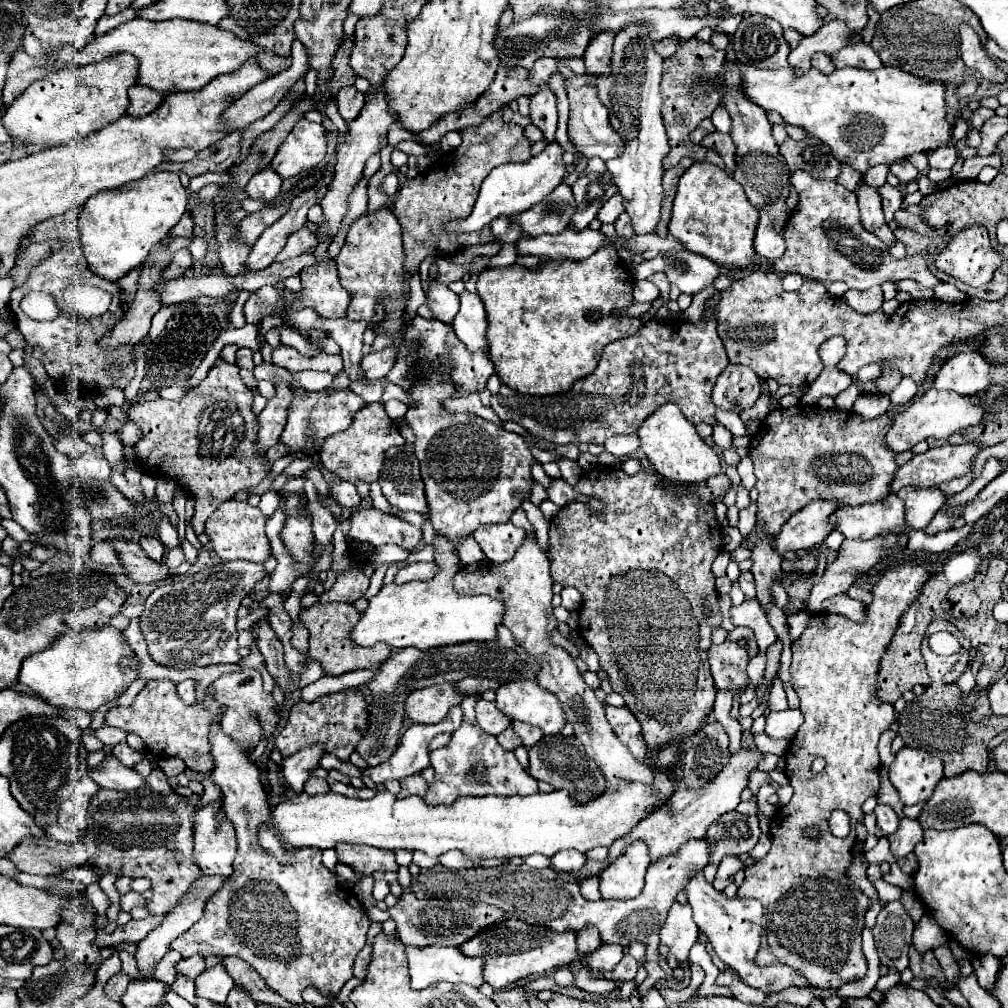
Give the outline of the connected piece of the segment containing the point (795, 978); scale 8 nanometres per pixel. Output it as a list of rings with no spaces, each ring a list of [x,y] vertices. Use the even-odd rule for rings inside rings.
[[[702,870],[694,872],[688,878],[682,892],[688,896],[688,904],[694,910],[694,922],[698,924],[700,932],[704,932],[708,936],[718,958],[726,966],[734,968],[740,974],[742,982],[746,982],[748,986],[754,986],[754,988],[762,988],[766,992],[780,992],[780,990],[790,988],[790,986],[798,986],[798,988],[808,986],[806,978],[788,966],[758,968],[754,964],[754,956],[760,948],[760,930],[762,930],[762,906],[760,906],[760,902],[744,900],[744,898],[726,898],[722,892],[716,892],[704,880]]]

